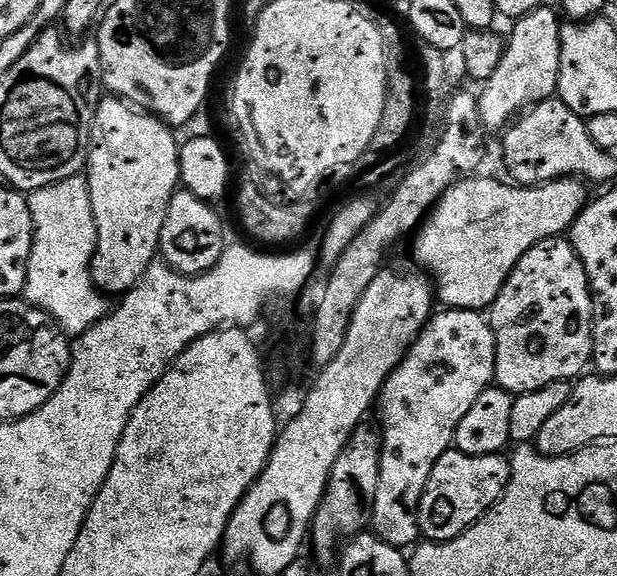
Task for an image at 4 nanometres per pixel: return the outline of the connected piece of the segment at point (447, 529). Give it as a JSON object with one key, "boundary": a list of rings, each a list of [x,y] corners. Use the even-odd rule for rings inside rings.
{"boundary":[[[455,447],[448,449],[434,467],[420,504],[420,531],[430,541],[452,541],[480,520],[504,493],[512,477],[507,456],[466,455]]]}

